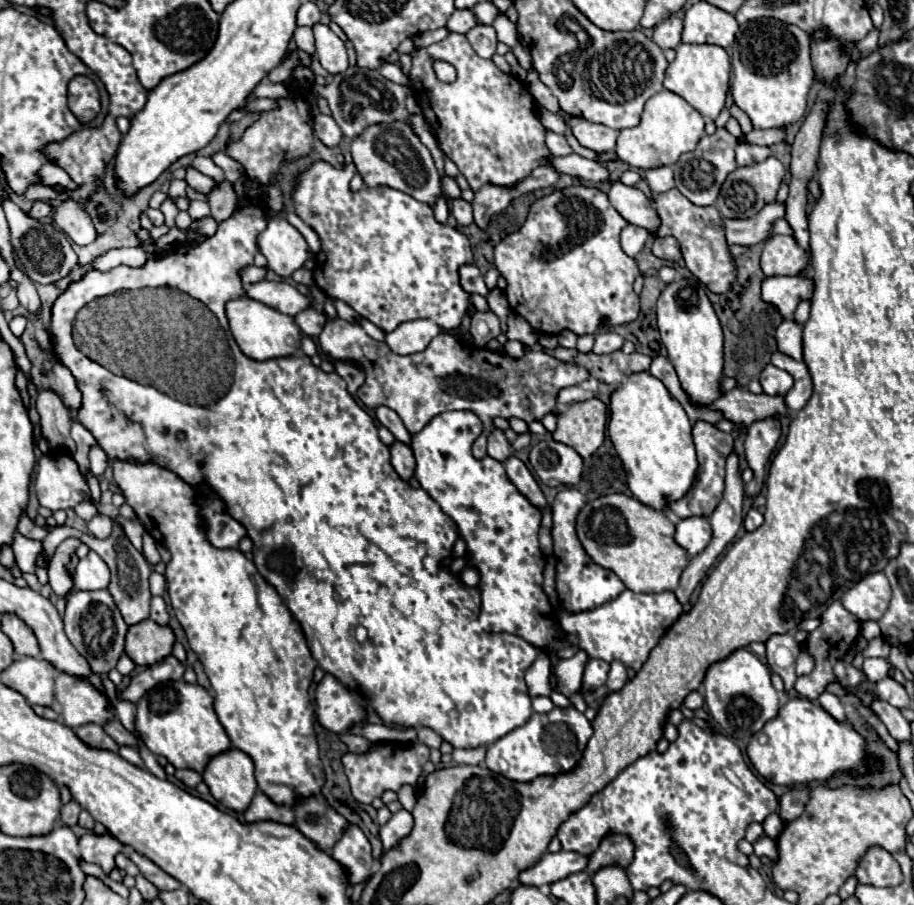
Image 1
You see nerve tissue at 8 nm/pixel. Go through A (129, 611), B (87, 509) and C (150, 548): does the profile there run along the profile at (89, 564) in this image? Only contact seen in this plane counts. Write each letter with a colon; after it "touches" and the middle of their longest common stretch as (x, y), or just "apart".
A: touches (106, 564)
B: apart
C: apart

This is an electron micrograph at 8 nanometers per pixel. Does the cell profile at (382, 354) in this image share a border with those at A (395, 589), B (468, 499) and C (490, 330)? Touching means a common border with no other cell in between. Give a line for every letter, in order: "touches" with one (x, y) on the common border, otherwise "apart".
A: touches (360, 403)
B: touches (459, 410)
C: touches (479, 346)

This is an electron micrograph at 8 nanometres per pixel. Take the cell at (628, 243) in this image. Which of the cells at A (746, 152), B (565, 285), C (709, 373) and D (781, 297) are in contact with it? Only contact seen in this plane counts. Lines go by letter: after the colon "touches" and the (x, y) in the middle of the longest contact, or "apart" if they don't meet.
A: apart
B: touches (620, 243)
C: apart
D: apart

